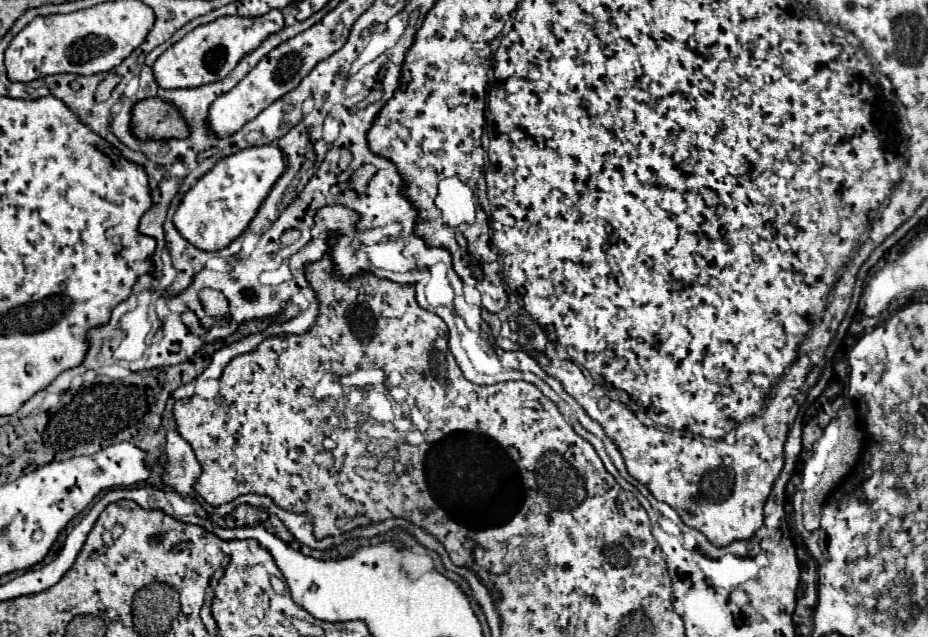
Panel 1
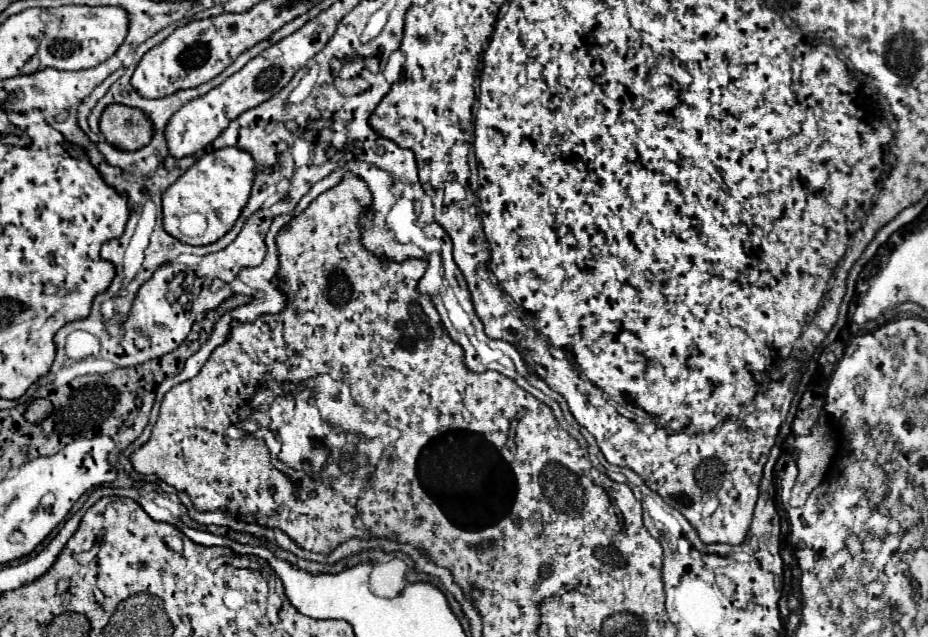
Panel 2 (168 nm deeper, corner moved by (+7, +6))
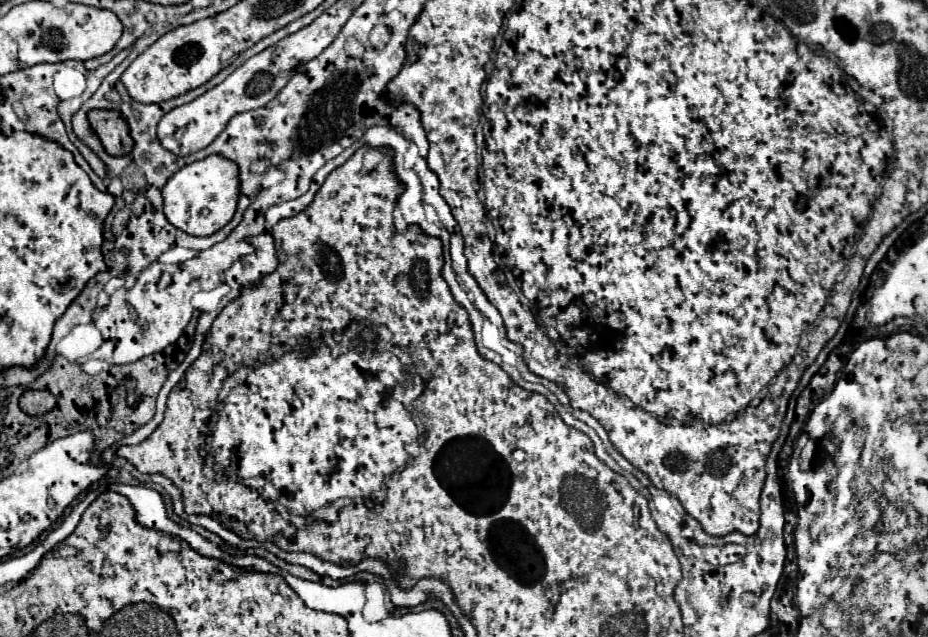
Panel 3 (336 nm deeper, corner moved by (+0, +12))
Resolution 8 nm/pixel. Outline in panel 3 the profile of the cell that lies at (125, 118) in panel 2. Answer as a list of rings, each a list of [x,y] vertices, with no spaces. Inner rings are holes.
[[[93,109],[87,113],[89,125],[95,131],[95,135],[101,139],[105,151],[113,157],[123,157],[131,153],[133,139],[129,135],[127,123],[117,111],[103,111]]]

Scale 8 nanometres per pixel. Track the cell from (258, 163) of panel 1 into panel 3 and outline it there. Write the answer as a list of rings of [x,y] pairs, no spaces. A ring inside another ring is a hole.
[[[211,155],[207,159],[185,165],[161,189],[165,201],[165,217],[171,225],[189,235],[213,235],[215,231],[225,227],[235,213],[239,197],[237,175],[237,165],[221,155]],[[203,209],[207,209],[209,213],[203,215]]]

